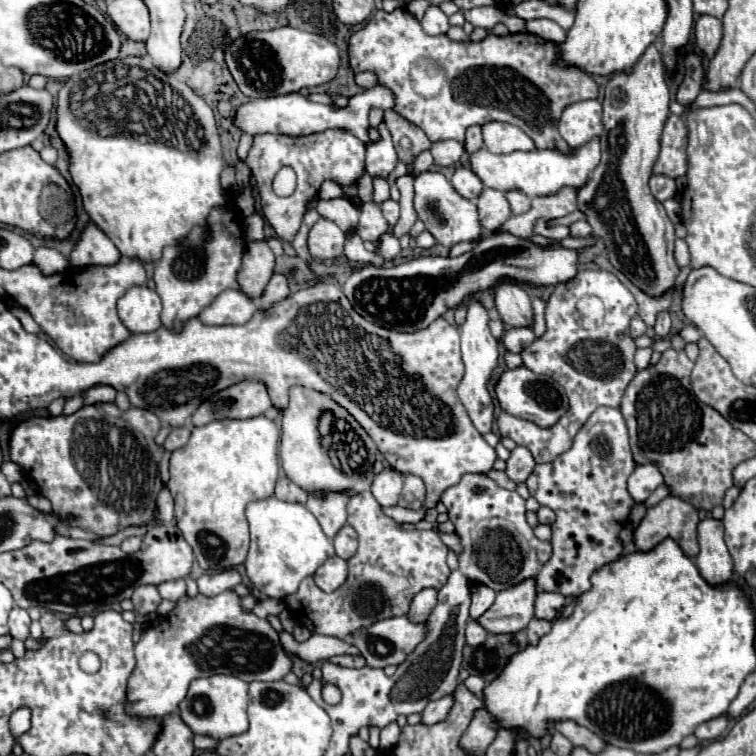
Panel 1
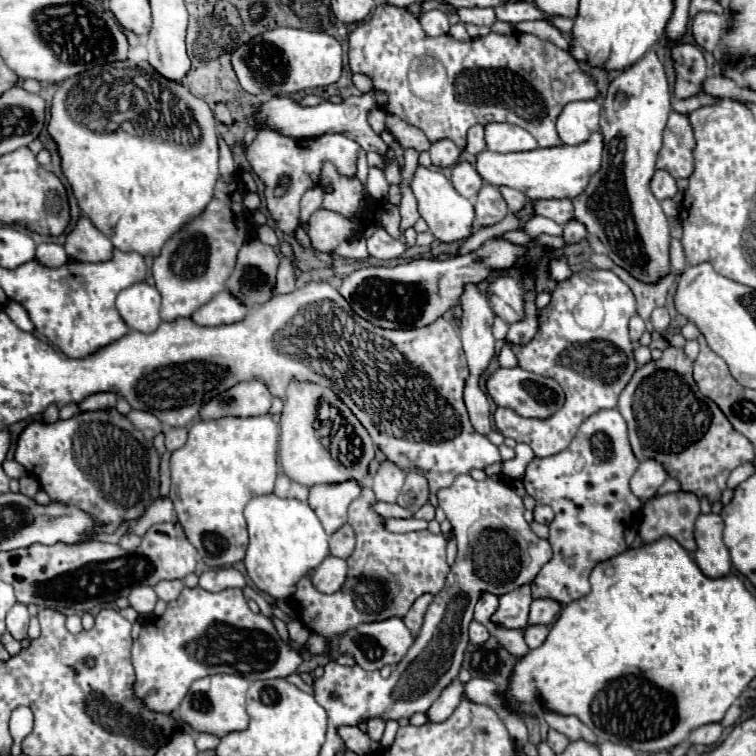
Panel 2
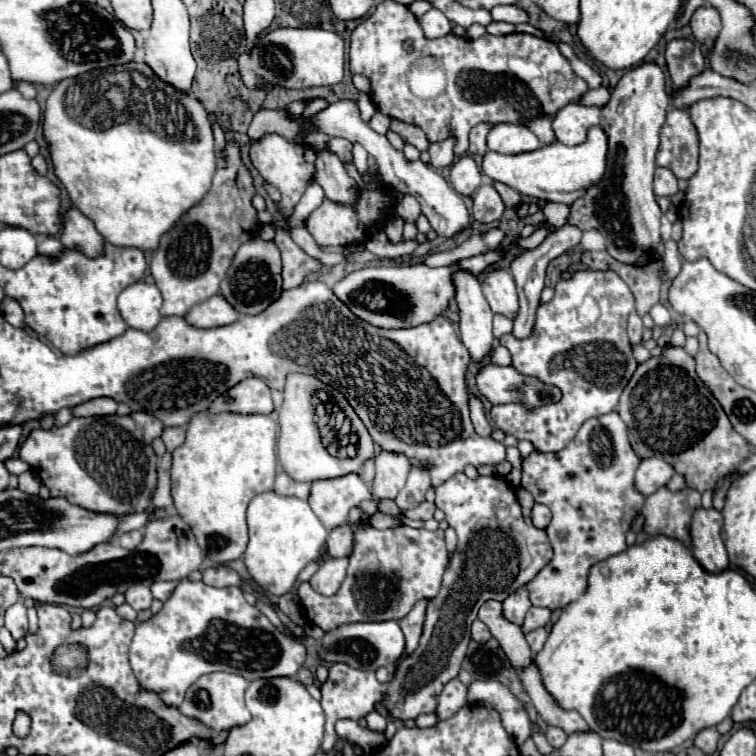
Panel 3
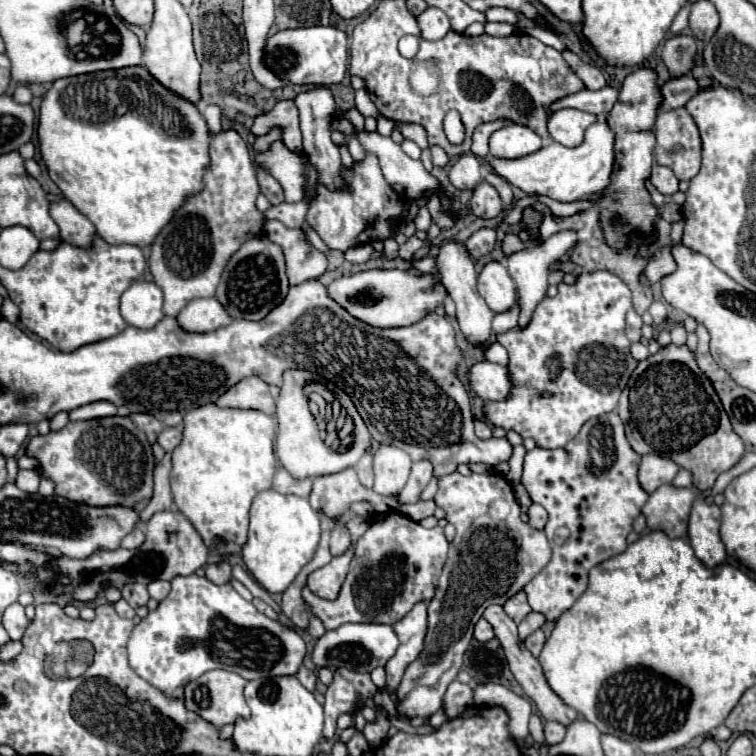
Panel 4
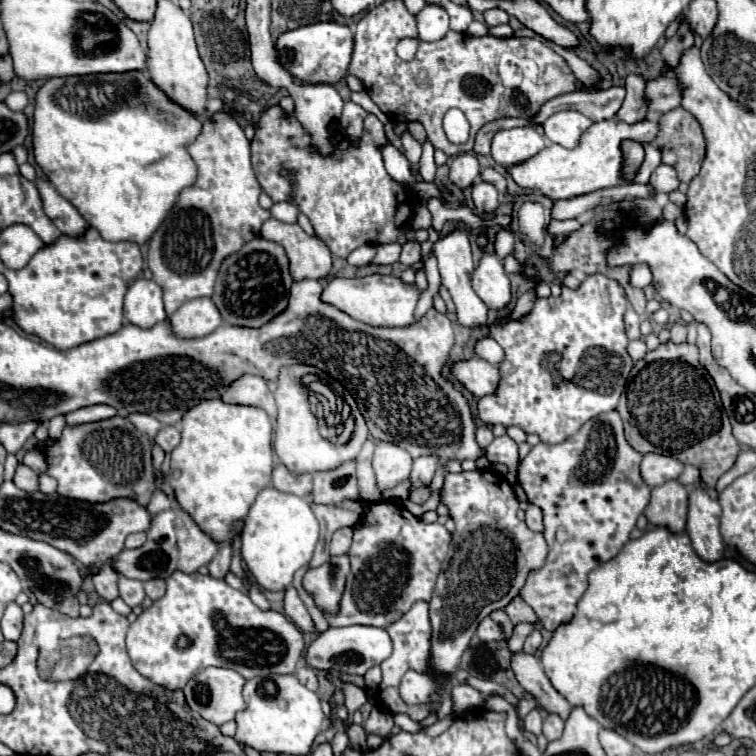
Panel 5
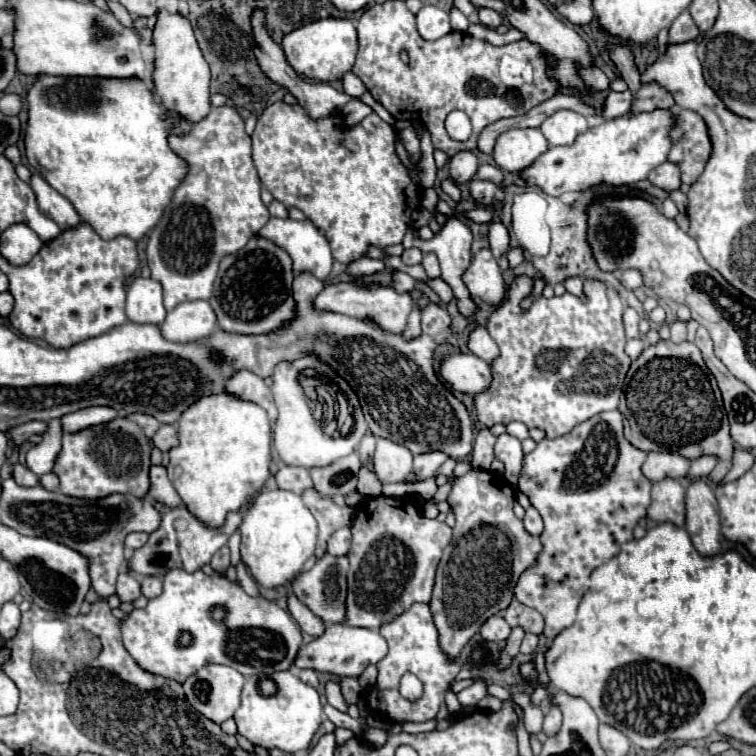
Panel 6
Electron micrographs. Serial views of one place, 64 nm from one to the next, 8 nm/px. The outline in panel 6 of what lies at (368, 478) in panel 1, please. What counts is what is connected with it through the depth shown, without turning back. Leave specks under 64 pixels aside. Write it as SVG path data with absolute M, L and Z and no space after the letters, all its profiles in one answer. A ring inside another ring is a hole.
M304 356L304 358L298 358L294 362L280 362L276 366L276 370L274 370L272 380L274 380L272 394L274 394L274 400L276 400L276 408L278 408L278 420L274 424L274 448L276 448L278 458L284 464L302 466L302 468L328 466L328 464L336 462L338 458L344 458L344 456L352 454L358 448L360 440L368 432L368 424L366 424L366 420L364 420L362 412L360 412L360 402L350 385L346 384L341 376L334 374L326 364L320 364L320 360L316 360L314 356ZM306 368L314 368L321 376L329 376L331 381L339 387L339 390L346 395L348 402L354 407L354 427L346 438L332 438L332 436L322 434L320 424L312 416L312 410L308 406L308 398L302 392L302 386L298 382L300 372L306 370Z

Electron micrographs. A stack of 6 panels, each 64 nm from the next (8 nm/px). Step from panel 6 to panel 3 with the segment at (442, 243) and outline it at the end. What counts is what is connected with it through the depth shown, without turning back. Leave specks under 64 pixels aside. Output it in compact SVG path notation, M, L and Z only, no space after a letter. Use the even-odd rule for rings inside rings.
M456 272L456 302L460 308L460 336L472 362L482 362L492 352L492 310L482 294L480 282L470 272Z

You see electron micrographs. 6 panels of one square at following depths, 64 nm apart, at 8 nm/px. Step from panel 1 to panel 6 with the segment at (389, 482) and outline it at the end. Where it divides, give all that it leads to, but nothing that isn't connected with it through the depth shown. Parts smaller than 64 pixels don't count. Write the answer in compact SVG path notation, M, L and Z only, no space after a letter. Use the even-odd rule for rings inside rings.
M378 438L374 452L374 472L382 484L404 482L412 472L412 454L402 444Z

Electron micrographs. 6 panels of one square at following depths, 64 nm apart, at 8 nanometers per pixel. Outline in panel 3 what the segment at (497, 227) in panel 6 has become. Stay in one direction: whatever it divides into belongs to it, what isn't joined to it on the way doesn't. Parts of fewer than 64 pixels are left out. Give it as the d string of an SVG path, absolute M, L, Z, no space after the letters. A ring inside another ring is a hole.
M648 63L629 69L618 80L618 84L610 92L610 100L606 106L602 106L602 116L600 126L604 128L608 136L608 158L606 158L606 172L600 182L596 182L588 192L572 202L572 212L568 222L578 226L580 230L600 230L606 242L608 254L622 262L630 264L636 268L642 268L654 260L660 258L658 246L662 244L662 234L660 234L660 218L662 210L656 202L656 196L652 192L652 178L654 178L654 156L660 146L660 128L666 120L666 112L670 110L670 96L666 90L664 82L664 72L655 63ZM540 228L530 238L518 238L518 244L524 246L524 248L528 248L528 250L532 250L532 248L538 248L544 242L546 236L548 236L548 230L546 228Z

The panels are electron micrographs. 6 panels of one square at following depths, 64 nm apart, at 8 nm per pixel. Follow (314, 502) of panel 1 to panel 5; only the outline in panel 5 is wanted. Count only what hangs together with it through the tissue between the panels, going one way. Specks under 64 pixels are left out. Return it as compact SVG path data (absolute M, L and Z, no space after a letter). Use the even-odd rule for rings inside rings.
M346 462L328 472L314 472L312 502L338 506L342 500L360 500L360 490L352 474L356 474L354 462Z

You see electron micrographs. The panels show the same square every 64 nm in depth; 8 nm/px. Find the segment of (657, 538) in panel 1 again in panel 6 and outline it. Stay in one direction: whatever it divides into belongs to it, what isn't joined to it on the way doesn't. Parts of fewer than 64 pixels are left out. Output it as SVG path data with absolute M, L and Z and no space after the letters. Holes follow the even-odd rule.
M662 480L652 486L652 504L648 508L648 518L654 522L672 522L674 526L684 526L684 486L676 480Z

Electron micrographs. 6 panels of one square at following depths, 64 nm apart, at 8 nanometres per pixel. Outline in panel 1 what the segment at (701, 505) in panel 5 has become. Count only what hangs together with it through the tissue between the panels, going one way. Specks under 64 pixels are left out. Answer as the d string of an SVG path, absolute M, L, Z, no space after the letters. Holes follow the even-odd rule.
M704 518L698 524L700 554L696 556L696 566L700 576L710 586L728 584L732 578L732 558L724 542L724 526L720 520Z

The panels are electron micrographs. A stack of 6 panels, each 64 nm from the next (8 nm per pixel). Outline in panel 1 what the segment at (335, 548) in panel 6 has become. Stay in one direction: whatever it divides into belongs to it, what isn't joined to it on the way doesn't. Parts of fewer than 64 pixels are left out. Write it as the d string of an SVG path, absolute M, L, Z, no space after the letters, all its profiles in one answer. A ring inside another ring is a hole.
M344 526L334 538L334 548L336 548L336 556L348 560L356 554L356 548L358 548L358 534L352 526Z

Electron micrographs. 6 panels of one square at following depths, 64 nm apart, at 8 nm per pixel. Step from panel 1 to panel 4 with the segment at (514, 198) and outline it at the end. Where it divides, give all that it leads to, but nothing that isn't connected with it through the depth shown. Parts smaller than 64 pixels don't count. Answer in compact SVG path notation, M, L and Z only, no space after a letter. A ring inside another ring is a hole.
M488 172L488 174L486 174L486 182L488 182L488 184L492 184L492 186L498 190L498 194L500 194L500 198L502 198L504 206L506 206L506 208L510 208L510 206L512 206L512 200L514 200L514 194L512 194L510 184L508 184L506 180L500 180L500 176L496 176L496 174L492 174L492 172Z

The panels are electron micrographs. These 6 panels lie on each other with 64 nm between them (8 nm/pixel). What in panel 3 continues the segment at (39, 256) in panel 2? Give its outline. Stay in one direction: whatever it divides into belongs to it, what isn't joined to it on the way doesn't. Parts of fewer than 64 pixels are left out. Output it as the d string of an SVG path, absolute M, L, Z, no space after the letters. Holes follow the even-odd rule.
M44 238L44 240L40 242L40 254L42 254L42 256L56 258L56 256L60 256L62 250L64 250L64 246L62 246L62 242L60 242L58 238Z

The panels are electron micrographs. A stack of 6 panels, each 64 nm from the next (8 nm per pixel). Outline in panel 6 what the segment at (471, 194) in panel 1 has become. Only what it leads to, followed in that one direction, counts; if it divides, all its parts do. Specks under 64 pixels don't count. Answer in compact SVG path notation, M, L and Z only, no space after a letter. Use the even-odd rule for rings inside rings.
M464 150L450 158L450 178L456 184L468 184L478 170L478 158L474 152Z

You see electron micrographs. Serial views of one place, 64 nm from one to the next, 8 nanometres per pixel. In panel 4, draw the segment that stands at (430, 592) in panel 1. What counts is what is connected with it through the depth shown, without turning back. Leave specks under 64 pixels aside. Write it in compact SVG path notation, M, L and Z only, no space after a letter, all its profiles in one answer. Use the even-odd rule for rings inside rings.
M418 602L406 616L404 620L396 622L396 634L400 636L400 648L396 652L396 656L392 660L388 660L386 664L386 676L388 676L388 684L386 690L390 692L392 700L396 702L394 690L396 684L400 682L400 676L404 674L404 668L416 660L416 656L420 654L420 648L424 646L424 636L426 636L426 602Z

